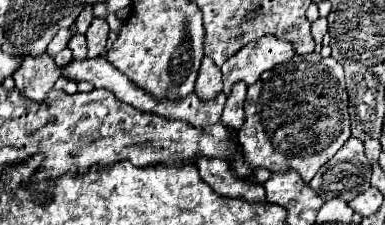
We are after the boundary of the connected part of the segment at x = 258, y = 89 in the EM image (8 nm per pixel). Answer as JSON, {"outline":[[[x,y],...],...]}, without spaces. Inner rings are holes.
{"outline":[[[317,52],[305,56],[295,54],[289,62],[277,64],[275,68],[263,72],[259,80],[249,86],[249,90],[247,84],[237,82],[225,102],[221,122],[235,130],[241,128],[237,132],[239,142],[243,146],[245,160],[253,168],[261,166],[271,172],[297,170],[305,182],[311,182],[311,178],[319,172],[319,168],[327,164],[327,160],[331,160],[335,152],[345,144],[345,140],[351,136],[343,66],[331,56],[321,58],[321,54]],[[281,68],[285,68],[285,118],[279,118]],[[243,100],[245,100],[245,116]],[[299,116],[309,116],[309,118],[299,118]],[[297,120],[303,120],[303,128],[293,130],[293,122]]]}

